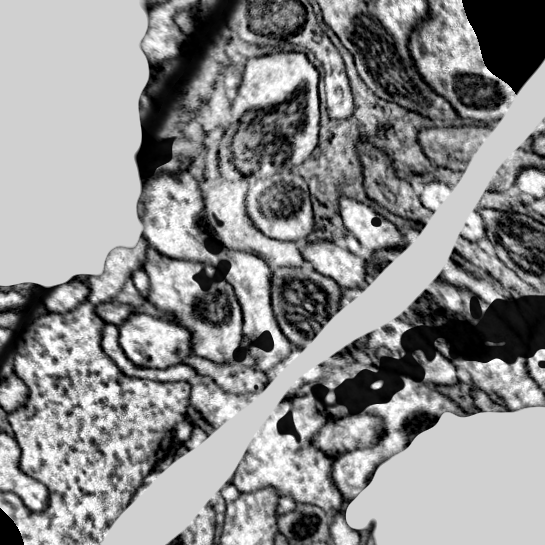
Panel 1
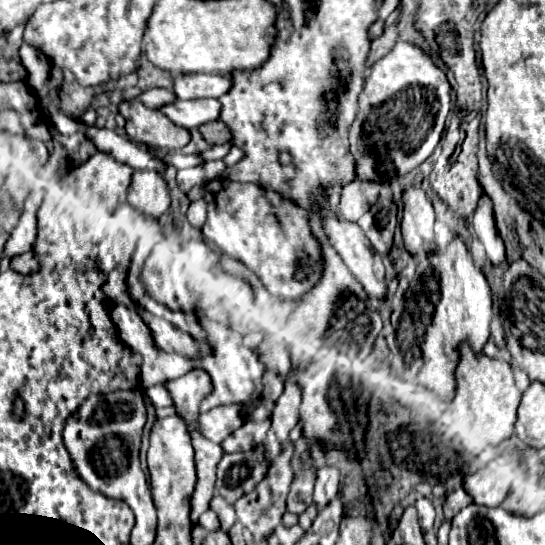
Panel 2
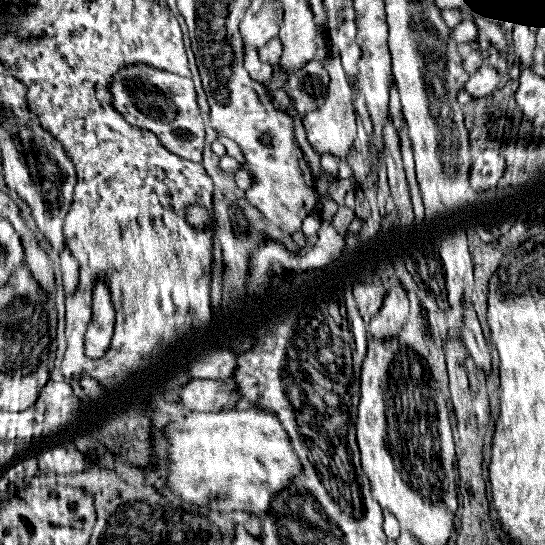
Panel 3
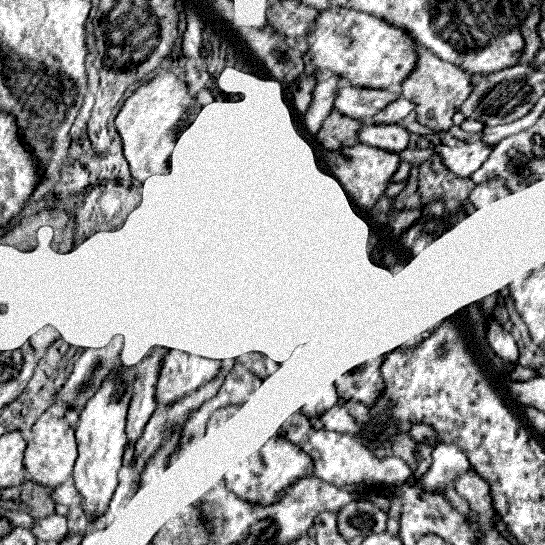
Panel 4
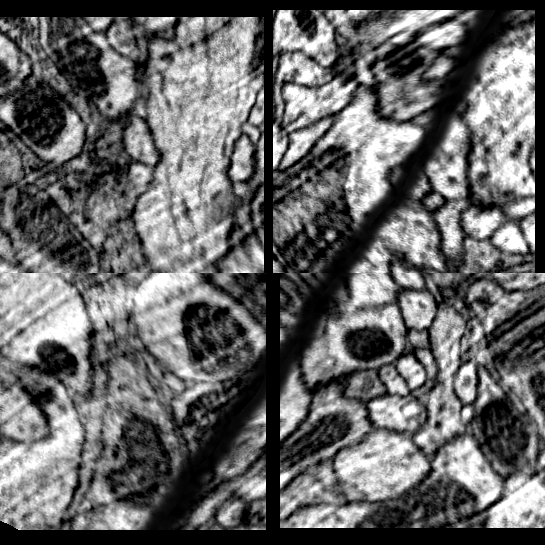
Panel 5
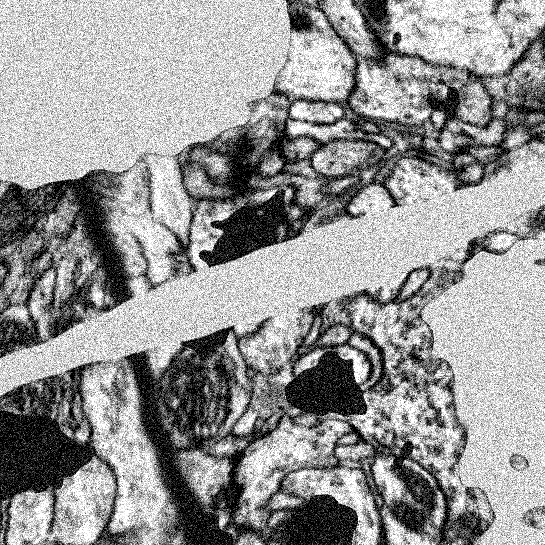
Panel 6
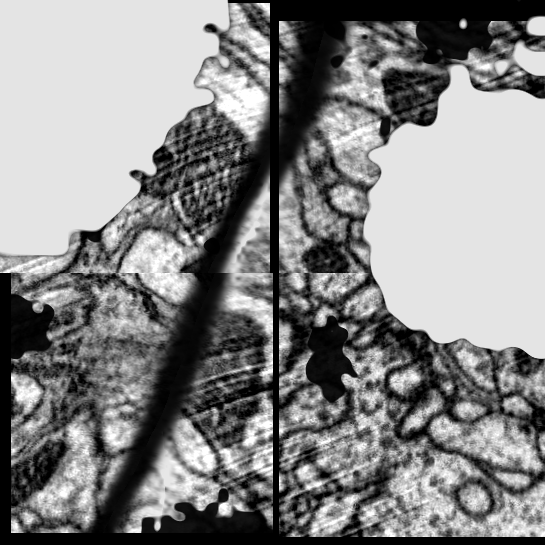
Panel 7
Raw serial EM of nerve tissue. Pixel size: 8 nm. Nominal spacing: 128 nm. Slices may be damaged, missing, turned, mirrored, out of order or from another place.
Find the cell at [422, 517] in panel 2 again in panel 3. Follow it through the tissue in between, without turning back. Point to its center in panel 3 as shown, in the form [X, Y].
[482, 81]

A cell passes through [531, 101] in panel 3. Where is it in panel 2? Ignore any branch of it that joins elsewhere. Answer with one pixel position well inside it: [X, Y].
[491, 487]

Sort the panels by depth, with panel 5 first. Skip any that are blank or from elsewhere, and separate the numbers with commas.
5, 7, 4, 1, 6, 2, 3

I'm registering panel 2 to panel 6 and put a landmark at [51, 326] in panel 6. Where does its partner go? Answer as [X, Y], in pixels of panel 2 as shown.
[495, 296]

